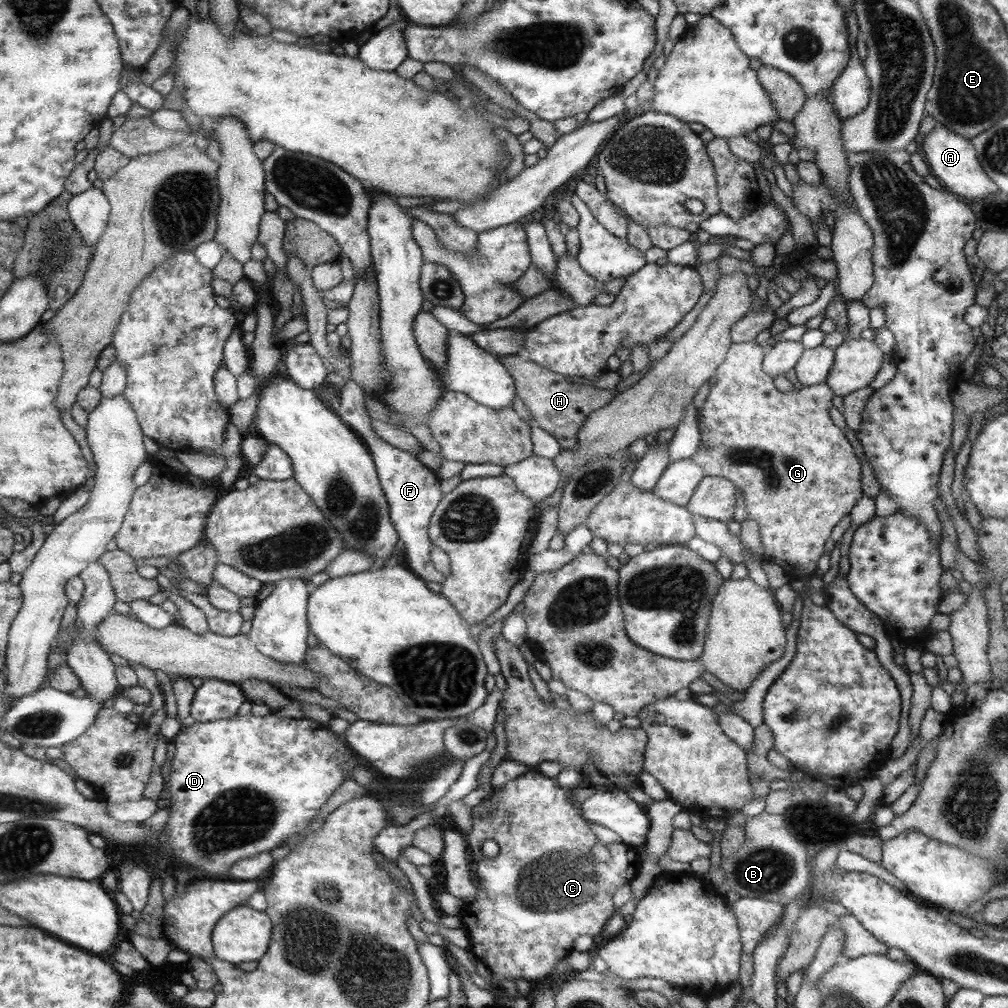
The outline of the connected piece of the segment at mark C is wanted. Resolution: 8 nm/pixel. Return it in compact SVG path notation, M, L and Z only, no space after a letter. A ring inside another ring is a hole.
M530 769L526 773L515 777L512 780L505 782L499 786L501 789L497 791L497 795L493 793L489 800L491 800L491 811L489 811L489 817L481 819L481 817L472 816L471 828L466 835L466 844L471 855L470 864L472 867L473 878L472 884L475 886L475 897L473 901L465 903L462 906L462 910L458 916L463 922L462 929L467 932L470 940L470 952L474 954L474 957L478 962L482 962L484 966L490 970L492 976L492 983L497 984L497 980L512 980L516 978L523 978L523 980L533 983L541 983L543 978L547 978L549 974L555 973L555 964L562 958L566 958L569 952L572 950L573 940L581 935L597 936L603 930L607 918L613 914L613 896L615 891L619 890L619 887L625 883L630 883L640 871L639 851L636 847L626 845L623 843L608 843L605 845L609 851L609 859L601 862L599 860L591 860L589 856L589 850L591 846L597 842L595 836L589 832L587 828L587 822L585 817L579 816L577 808L573 808L571 804L571 798L569 798L569 790L559 788L558 782L554 779L543 776L536 769ZM483 840L494 840L498 844L498 853L495 857L485 857L481 854L480 844Z

